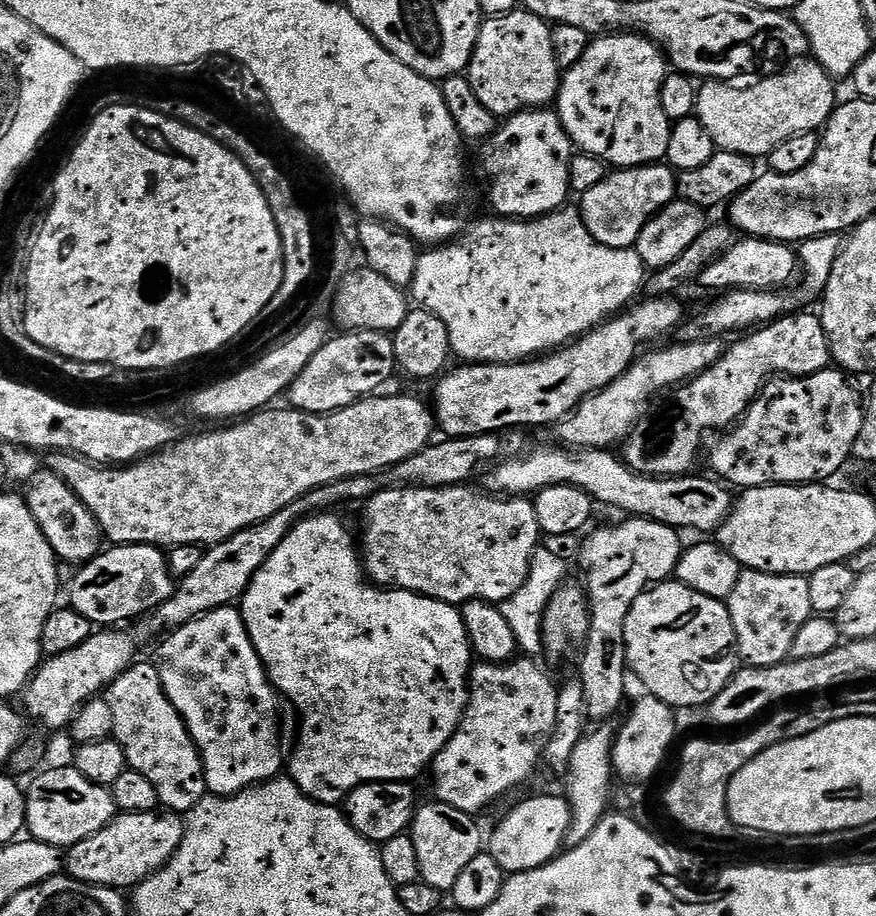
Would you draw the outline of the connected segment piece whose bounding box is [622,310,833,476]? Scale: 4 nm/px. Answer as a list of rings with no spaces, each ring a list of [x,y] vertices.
[[[800,310],[795,314],[785,314],[780,319],[773,320],[771,324],[757,327],[755,331],[745,336],[748,337],[738,341],[733,348],[731,345],[725,351],[724,357],[714,362],[712,368],[699,372],[692,380],[671,389],[659,401],[660,405],[657,403],[651,411],[640,417],[632,435],[622,445],[622,459],[625,464],[636,472],[644,473],[645,476],[689,475],[695,469],[692,467],[695,466],[696,459],[700,456],[700,443],[703,442],[704,435],[707,432],[717,431],[716,433],[719,433],[721,430],[731,429],[747,412],[753,400],[761,395],[765,381],[777,374],[783,374],[788,378],[809,376],[815,372],[824,371],[833,363],[826,330],[822,326],[819,315],[813,313],[811,316],[810,313]]]

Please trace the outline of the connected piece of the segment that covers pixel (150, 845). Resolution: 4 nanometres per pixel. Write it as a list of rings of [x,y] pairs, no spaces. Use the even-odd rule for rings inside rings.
[[[167,810],[154,812],[120,812],[98,834],[90,834],[90,838],[82,838],[82,842],[73,844],[66,852],[66,872],[73,880],[83,884],[93,884],[103,888],[132,890],[146,878],[160,872],[168,865],[170,858],[182,846],[185,817]]]

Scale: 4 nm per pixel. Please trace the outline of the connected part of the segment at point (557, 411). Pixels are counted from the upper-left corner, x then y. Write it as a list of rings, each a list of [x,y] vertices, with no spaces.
[[[672,296],[644,298],[633,303],[627,310],[605,320],[604,323],[596,325],[591,332],[585,332],[575,342],[551,354],[544,354],[539,358],[515,364],[465,363],[463,366],[456,366],[460,368],[453,367],[447,374],[439,377],[440,385],[436,388],[434,415],[439,431],[441,433],[444,431],[443,435],[451,438],[481,436],[487,432],[500,434],[503,433],[503,428],[524,428],[527,424],[532,428],[540,428],[543,424],[555,426],[564,417],[569,416],[586,397],[601,392],[606,386],[613,384],[641,355],[645,347],[643,344],[647,340],[656,340],[667,332],[675,333],[685,320],[684,308],[676,301],[676,298]]]

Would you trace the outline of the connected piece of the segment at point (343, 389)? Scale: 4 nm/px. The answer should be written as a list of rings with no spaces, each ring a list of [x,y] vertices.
[[[345,331],[344,336],[333,335],[306,362],[306,370],[294,378],[286,393],[286,400],[297,412],[327,414],[348,408],[373,394],[397,371],[396,354],[392,336],[386,332]]]

